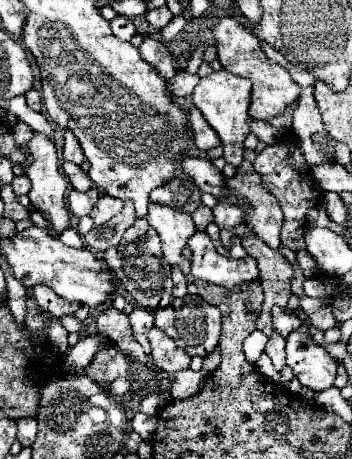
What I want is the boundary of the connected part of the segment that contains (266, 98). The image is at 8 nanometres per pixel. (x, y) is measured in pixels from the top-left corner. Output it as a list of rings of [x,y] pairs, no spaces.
[[[222,17],[212,27],[214,33],[214,45],[218,51],[218,61],[222,67],[234,75],[246,77],[252,81],[252,93],[250,93],[250,117],[252,119],[270,119],[276,115],[282,115],[286,105],[296,103],[300,95],[300,87],[290,79],[288,71],[276,63],[272,63],[260,49],[260,41],[242,25],[238,25],[232,17]]]

